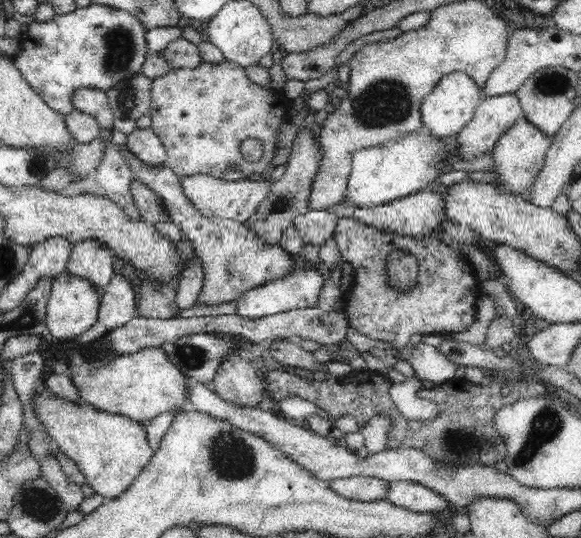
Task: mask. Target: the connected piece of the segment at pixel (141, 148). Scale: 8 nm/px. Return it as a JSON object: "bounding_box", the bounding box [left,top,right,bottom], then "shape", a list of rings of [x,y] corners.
{"bounding_box":[125,128,168,168],"shape":[[[136,128],[127,136],[125,147],[127,153],[151,168],[163,167],[168,160],[163,144],[151,128],[146,130]]]}

